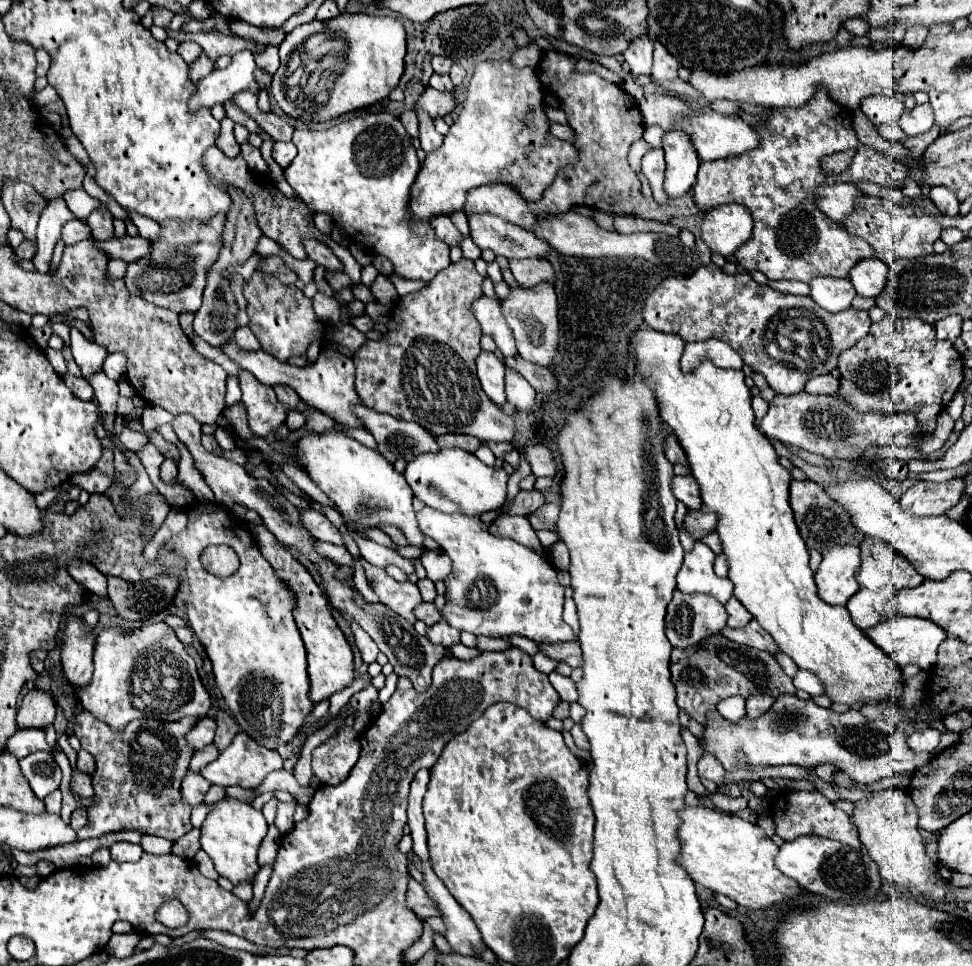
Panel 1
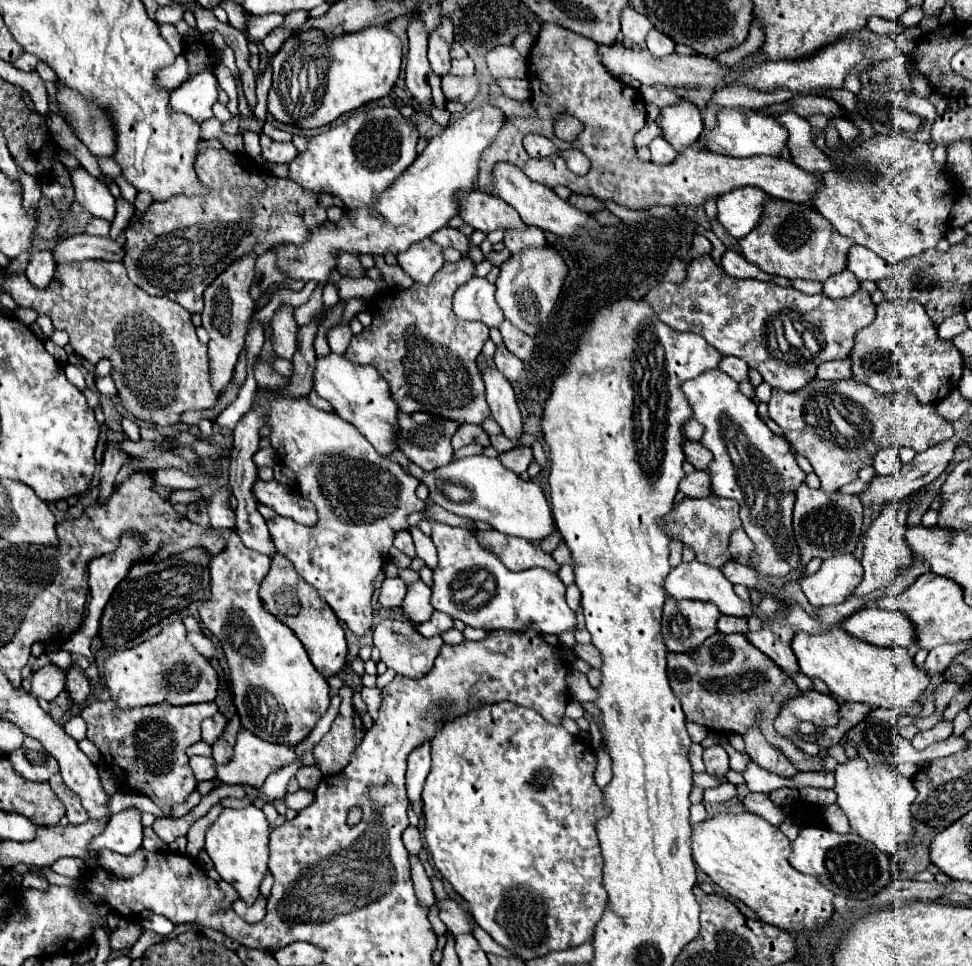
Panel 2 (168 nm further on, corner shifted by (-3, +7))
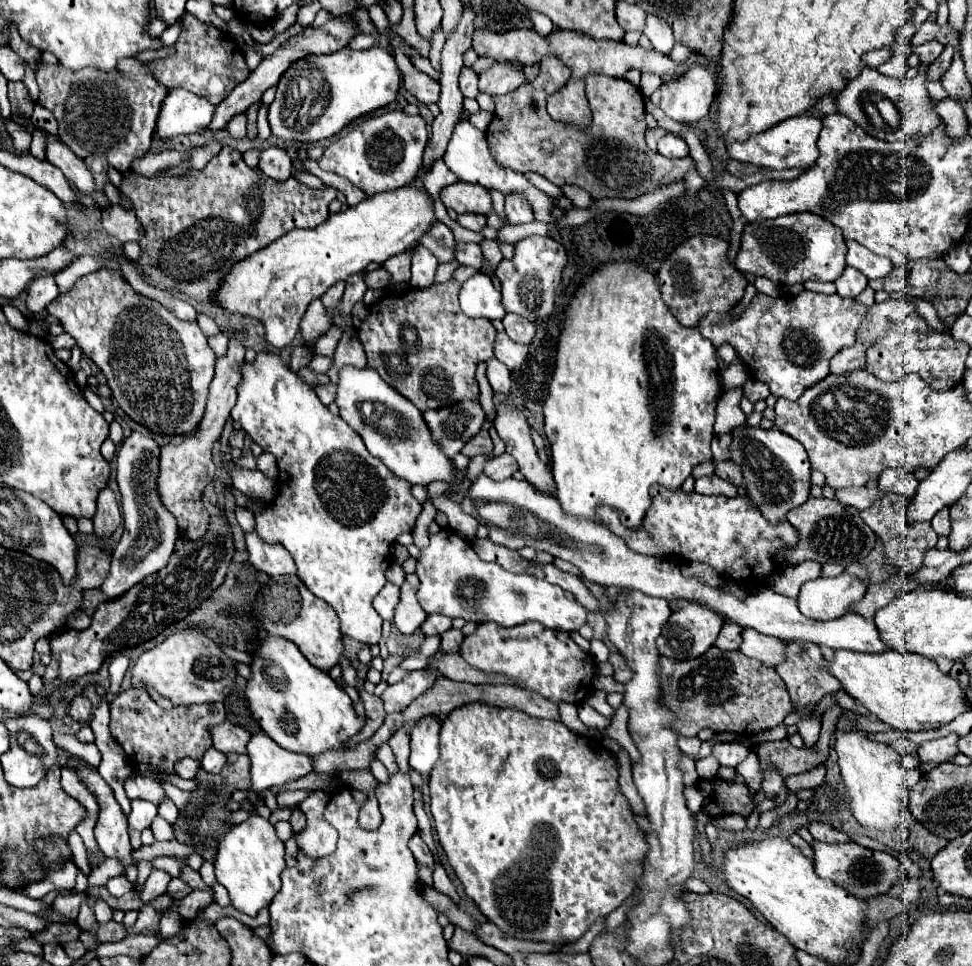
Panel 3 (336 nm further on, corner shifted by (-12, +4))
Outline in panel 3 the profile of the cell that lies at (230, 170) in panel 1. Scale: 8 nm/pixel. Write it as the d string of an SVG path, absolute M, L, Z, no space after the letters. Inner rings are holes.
M223 148L207 162L203 170L187 170L183 176L167 176L165 170L159 170L153 176L141 176L129 170L123 174L119 190L133 202L133 210L145 228L145 236L139 240L143 256L137 262L143 272L153 280L167 274L169 284L173 280L175 290L187 294L195 302L205 304L211 304L213 290L235 262L269 246L273 240L281 238L293 228L315 228L323 224L329 218L329 202L335 200L337 194L337 190L331 186L313 190L295 178L285 182L269 180L269 176L265 176L259 168L249 168L241 154L233 148Z

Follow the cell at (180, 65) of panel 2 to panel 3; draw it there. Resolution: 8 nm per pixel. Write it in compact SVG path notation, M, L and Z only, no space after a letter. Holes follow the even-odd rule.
M135 58L117 62L113 72L101 72L97 68L69 70L61 64L45 64L43 60L35 70L39 92L39 104L53 112L59 124L59 138L79 158L91 154L103 154L113 168L127 172L135 158L149 152L155 132L157 112L167 90L153 80L147 66Z

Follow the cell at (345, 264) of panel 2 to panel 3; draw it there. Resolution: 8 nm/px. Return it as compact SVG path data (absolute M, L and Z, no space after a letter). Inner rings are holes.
M377 268L377 270L365 274L365 282L367 282L369 288L379 288L379 290L383 290L385 286L389 286L391 274L389 274L385 268Z

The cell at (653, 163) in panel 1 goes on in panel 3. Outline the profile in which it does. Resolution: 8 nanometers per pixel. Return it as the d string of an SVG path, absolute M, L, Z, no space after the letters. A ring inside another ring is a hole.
M665 134L659 140L659 154L667 156L667 158L683 158L689 154L689 148L685 144L685 140L681 136L675 134Z

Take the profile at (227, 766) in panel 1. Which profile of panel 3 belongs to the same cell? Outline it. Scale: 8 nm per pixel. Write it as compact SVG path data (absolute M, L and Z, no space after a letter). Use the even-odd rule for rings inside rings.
M263 732L251 736L247 744L247 754L251 758L253 792L281 786L313 770L313 762L309 756L281 748Z

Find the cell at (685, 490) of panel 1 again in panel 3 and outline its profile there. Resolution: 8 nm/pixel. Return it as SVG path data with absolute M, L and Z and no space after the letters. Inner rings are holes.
M703 476L695 482L695 490L699 494L723 494L723 496L737 496L737 488L719 476Z

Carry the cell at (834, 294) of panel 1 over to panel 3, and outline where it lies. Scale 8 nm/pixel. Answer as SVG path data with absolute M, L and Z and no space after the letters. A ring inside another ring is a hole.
M847 266L841 274L841 278L835 282L837 286L837 294L843 298L855 298L859 296L865 288L867 288L867 278L857 270Z

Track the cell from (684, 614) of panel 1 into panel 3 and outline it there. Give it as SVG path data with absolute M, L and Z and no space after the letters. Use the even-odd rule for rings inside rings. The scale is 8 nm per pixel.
M687 604L681 610L673 612L663 626L663 634L657 638L657 650L661 656L669 656L675 660L691 660L705 654L719 636L723 620L717 612L703 608L699 604Z

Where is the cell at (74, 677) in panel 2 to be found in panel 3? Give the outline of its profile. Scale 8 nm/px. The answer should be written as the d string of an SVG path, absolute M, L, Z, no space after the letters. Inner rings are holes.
M79 694L71 700L71 706L69 706L69 716L77 722L89 722L93 714L93 706L89 702L89 698L85 694Z

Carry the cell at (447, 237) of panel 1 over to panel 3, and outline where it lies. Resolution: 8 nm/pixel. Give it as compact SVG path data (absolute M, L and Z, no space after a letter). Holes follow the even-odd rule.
M457 244L455 260L461 266L471 266L475 270L481 270L481 266L483 266L483 254L477 244Z

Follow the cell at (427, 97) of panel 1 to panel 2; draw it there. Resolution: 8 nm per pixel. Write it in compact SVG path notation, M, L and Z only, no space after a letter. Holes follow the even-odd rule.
M444 75L442 77L442 91L448 101L458 101L458 103L470 103L474 95L478 93L478 77L456 77L456 75Z

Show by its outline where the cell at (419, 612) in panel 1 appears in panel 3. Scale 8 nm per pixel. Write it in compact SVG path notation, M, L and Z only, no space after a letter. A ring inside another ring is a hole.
M407 574L403 586L399 588L401 594L399 594L399 604L395 606L393 624L401 634L413 634L419 628L419 624L423 624L427 618L427 614L423 612L423 608L417 604L417 598L415 598L417 584L419 584L417 576Z

